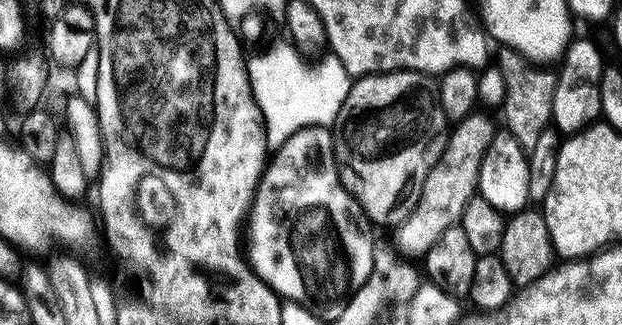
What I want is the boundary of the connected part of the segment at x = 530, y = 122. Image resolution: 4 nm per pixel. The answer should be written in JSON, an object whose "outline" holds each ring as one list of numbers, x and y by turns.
{"outline":[[500,47,494,55,494,66,502,73,502,81,506,81,506,93,502,104,504,111,504,123,507,134,522,145,526,153,531,153,534,145,538,145,538,137,542,129,546,129,552,123,552,102,554,101,554,89,556,88,557,72,552,69,541,69,539,66,530,65,514,49]]}

